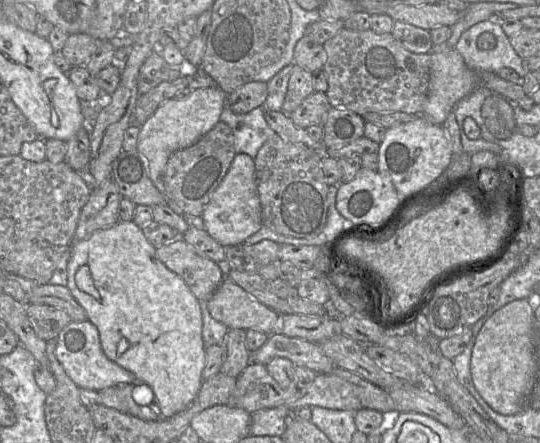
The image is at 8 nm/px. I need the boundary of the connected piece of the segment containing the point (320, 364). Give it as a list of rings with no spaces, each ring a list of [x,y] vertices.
[[[270,334],[266,343],[251,353],[251,361],[266,365],[274,357],[291,360],[316,373],[331,373],[335,363],[323,352],[320,344],[284,334]]]

